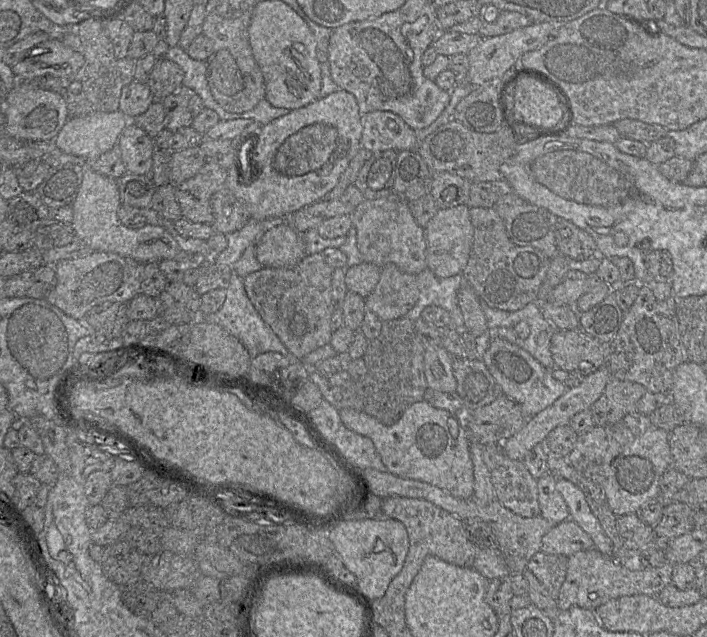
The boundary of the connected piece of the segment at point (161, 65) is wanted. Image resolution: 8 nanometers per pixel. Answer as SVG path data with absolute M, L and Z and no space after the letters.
M169 59L156 60L147 80L155 100L162 100L182 86L183 71Z

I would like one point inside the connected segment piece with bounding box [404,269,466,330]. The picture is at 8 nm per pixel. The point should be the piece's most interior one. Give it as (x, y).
(433, 291)

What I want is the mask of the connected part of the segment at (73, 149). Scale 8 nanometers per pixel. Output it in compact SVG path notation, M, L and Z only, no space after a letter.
M119 110L69 118L54 143L64 153L93 160L116 146L129 122Z

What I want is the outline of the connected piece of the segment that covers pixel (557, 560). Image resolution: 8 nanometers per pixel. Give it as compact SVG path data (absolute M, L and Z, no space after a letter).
M537 552L528 562L527 569L547 589L550 596L557 600L565 580L568 557Z

